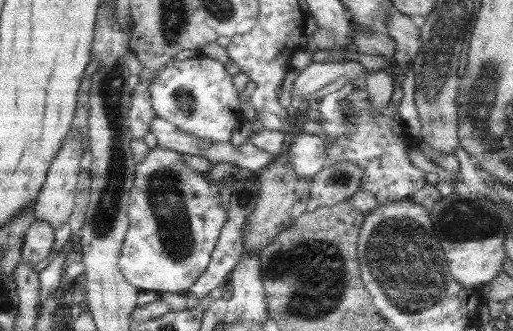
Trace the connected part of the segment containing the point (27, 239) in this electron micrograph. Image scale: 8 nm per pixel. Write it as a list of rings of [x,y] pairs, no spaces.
[[[36,219],[28,227],[29,230],[24,236],[21,260],[37,265],[46,259],[50,254],[50,249],[54,248],[55,229],[42,219]]]

